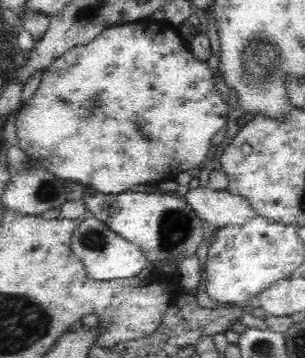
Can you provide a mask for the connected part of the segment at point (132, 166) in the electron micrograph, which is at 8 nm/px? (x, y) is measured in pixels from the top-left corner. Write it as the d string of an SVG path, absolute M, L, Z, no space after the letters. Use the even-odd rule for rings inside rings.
M143 20L131 22L123 25L116 25L105 29L101 35L98 35L89 43L74 46L73 49L66 50L58 59L42 73L37 91L30 97L16 115L17 137L19 138L19 147L32 160L45 166L53 176L63 181L75 181L91 187L97 192L103 194L121 194L127 192L134 185L159 183L165 181L175 181L173 177L181 173L188 172L196 167L202 168L205 157L209 153L209 146L213 135L223 129L230 121L229 104L221 98L221 93L213 83L212 70L207 62L197 60L189 45L183 44L176 31L177 27L163 20L157 20L149 25L143 23Z

